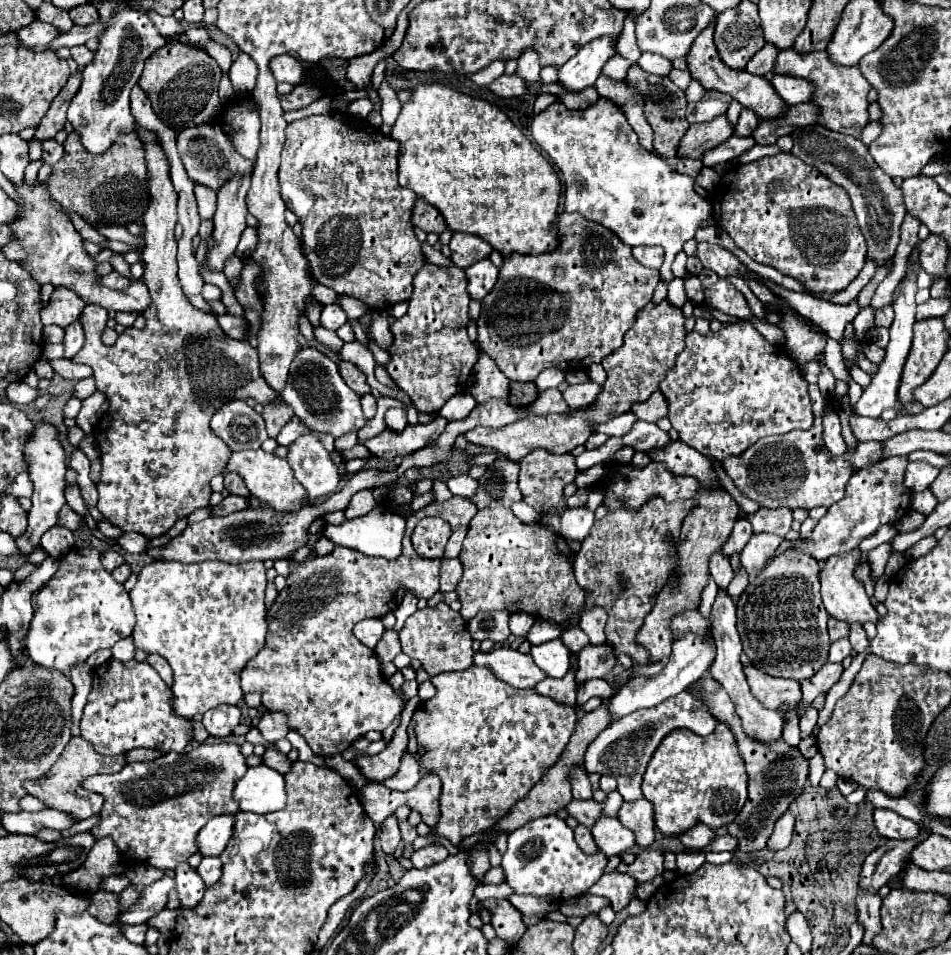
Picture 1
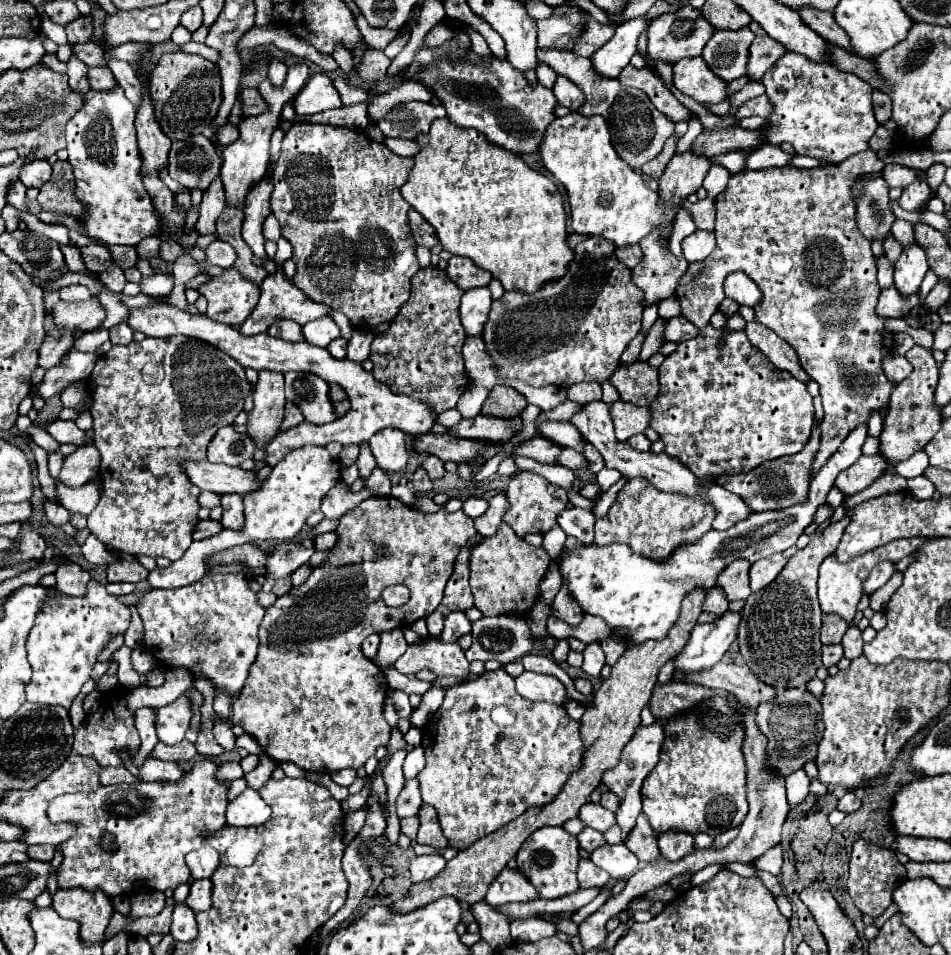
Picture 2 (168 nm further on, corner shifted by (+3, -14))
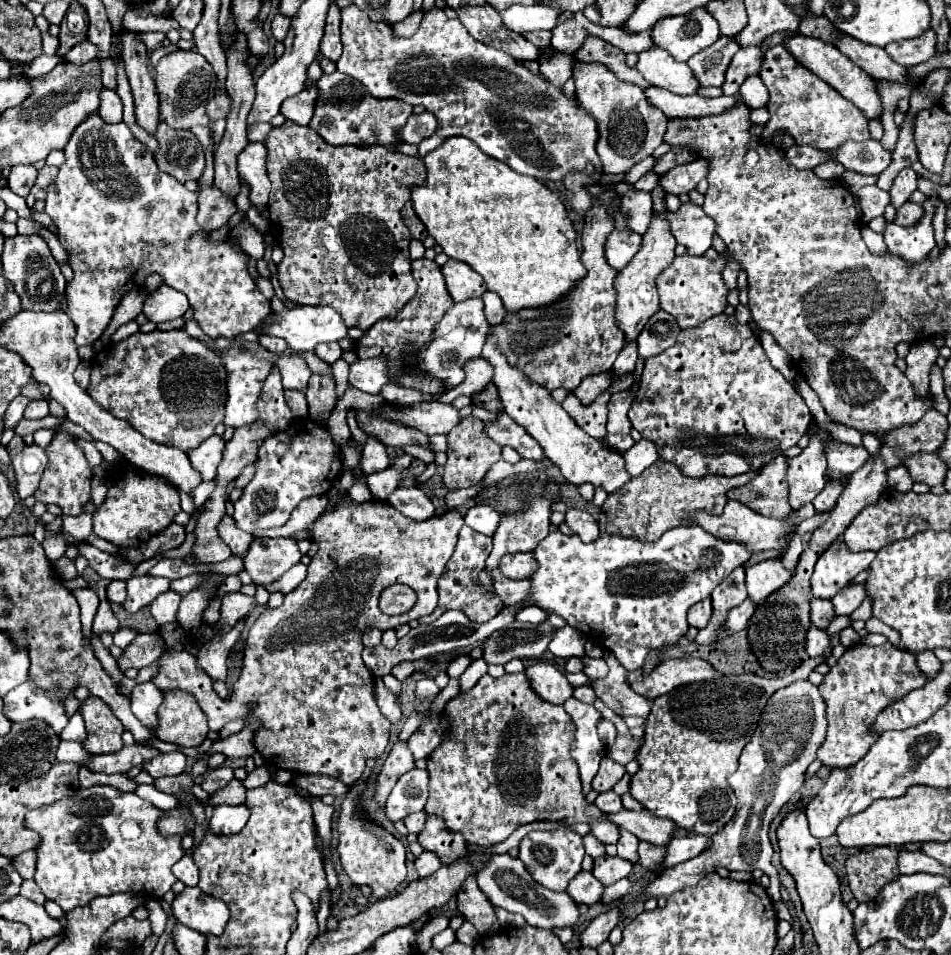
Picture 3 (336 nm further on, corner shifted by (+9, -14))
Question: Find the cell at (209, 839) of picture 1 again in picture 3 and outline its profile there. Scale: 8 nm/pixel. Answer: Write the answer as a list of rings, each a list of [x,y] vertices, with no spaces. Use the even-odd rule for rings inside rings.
[[[185,855],[183,859],[179,859],[175,865],[173,865],[173,873],[179,881],[183,881],[185,885],[197,885],[199,881],[199,867],[197,863],[193,861],[191,855]]]

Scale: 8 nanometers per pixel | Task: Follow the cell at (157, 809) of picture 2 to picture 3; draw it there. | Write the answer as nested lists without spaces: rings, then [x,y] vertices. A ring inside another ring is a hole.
[[[95,785],[95,787],[89,787],[89,789],[77,789],[73,795],[65,797],[65,799],[59,799],[57,803],[51,803],[51,805],[43,805],[43,807],[37,807],[33,811],[27,813],[25,817],[25,825],[33,831],[37,831],[43,841],[41,845],[37,847],[37,871],[35,871],[35,881],[37,885],[41,887],[43,895],[47,899],[53,899],[63,911],[71,911],[73,907],[79,907],[79,905],[85,905],[89,903],[93,897],[97,895],[115,895],[115,893],[135,893],[135,895],[151,895],[151,897],[157,897],[161,899],[167,891],[171,890],[171,885],[177,881],[177,877],[171,873],[171,867],[183,857],[183,845],[181,845],[181,837],[179,835],[161,835],[159,833],[159,819],[163,817],[163,811],[157,809],[155,805],[151,805],[149,801],[143,801],[141,797],[137,797],[135,793],[123,793],[115,787],[109,787],[109,785]]]

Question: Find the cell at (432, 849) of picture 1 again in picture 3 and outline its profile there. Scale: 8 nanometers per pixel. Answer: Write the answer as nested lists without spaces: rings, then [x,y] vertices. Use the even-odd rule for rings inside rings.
[[[423,851],[423,853],[415,859],[415,869],[417,869],[419,877],[429,877],[429,875],[433,875],[439,867],[441,867],[441,861],[437,859],[435,853],[429,853],[429,851]]]

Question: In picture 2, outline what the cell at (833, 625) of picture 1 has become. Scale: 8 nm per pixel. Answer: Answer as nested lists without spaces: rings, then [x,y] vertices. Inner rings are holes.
[[[823,613],[821,641],[823,641],[825,645],[829,645],[829,643],[841,643],[847,627],[849,627],[849,625],[847,625],[839,615],[825,615],[825,613]]]

